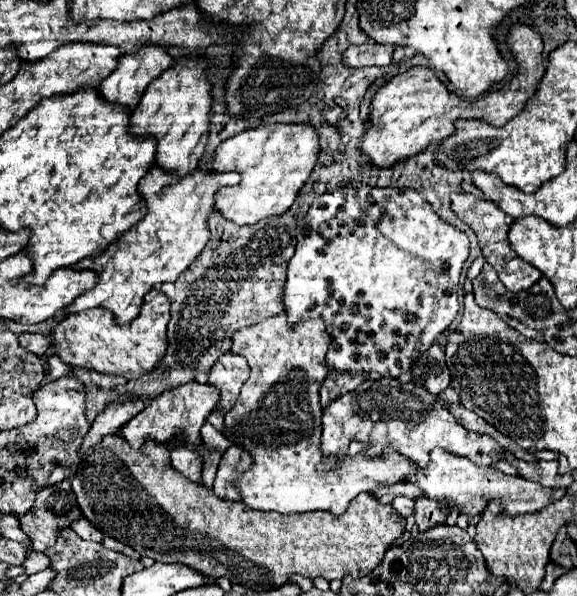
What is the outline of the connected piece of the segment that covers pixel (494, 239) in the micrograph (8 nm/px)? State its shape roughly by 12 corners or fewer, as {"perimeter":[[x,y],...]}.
{"perimeter":[[468,192],[452,210],[474,230],[482,254],[510,292],[542,272],[508,242],[506,214]]}

